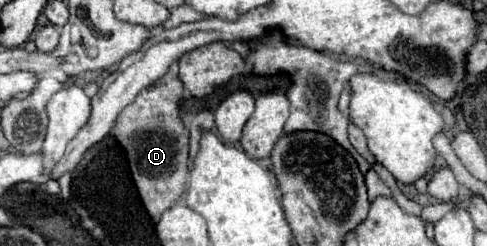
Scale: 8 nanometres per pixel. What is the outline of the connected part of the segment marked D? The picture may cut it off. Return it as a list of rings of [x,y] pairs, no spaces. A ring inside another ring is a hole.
[[[171,64],[169,72],[153,86],[143,90],[131,106],[127,106],[113,128],[113,136],[125,148],[133,182],[141,202],[153,222],[159,220],[163,210],[171,208],[183,194],[187,182],[189,158],[189,130],[179,118],[179,100],[183,98],[183,84],[179,82],[179,66]]]

